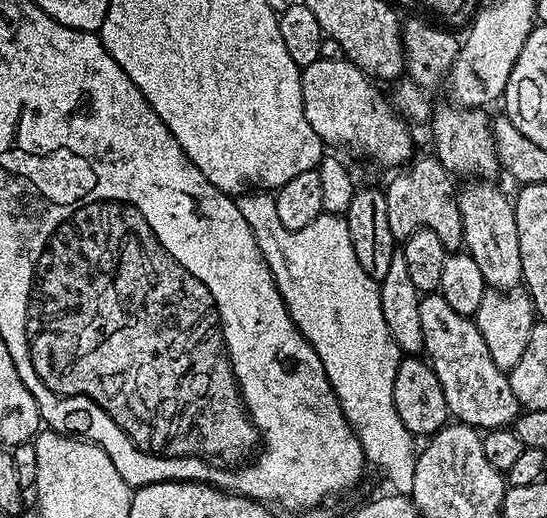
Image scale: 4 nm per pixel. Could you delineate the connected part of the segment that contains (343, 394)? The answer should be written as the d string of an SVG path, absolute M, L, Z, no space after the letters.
M248 193L238 196L237 202L241 209L241 217L245 217L273 273L273 281L285 301L289 317L295 322L305 341L313 345L317 357L321 357L321 365L325 365L325 377L329 377L329 385L333 385L333 393L357 441L361 441L364 460L370 466L372 463L383 470L391 482L390 490L394 494L410 497L413 493L413 473L417 458L416 440L401 422L397 405L393 405L393 381L397 381L401 352L393 341L389 325L385 325L385 317L381 313L378 282L365 273L357 259L357 253L354 252L346 218L343 215L322 213L315 220L309 221L304 228L287 231L285 225L278 220L274 194Z

